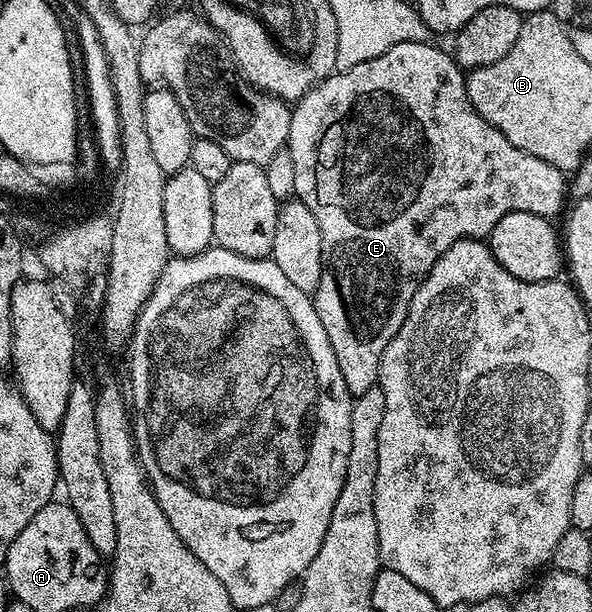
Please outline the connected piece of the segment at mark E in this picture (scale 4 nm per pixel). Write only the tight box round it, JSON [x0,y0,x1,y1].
[286,42,565,398]

